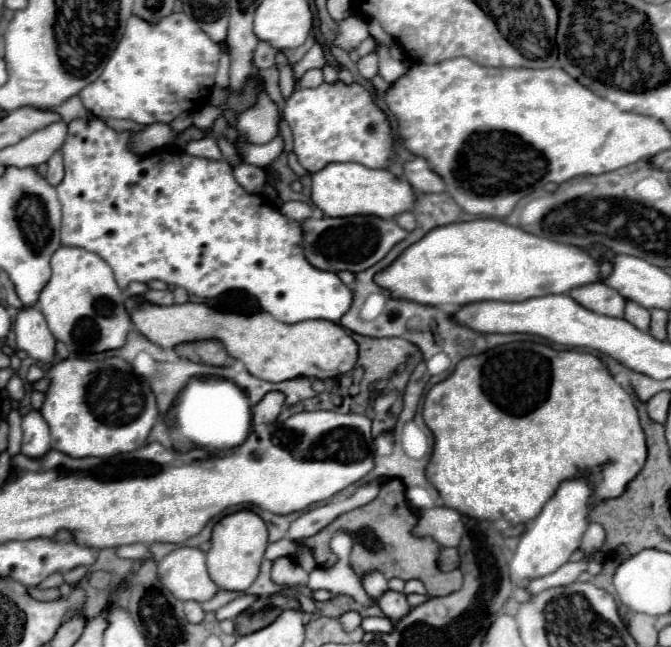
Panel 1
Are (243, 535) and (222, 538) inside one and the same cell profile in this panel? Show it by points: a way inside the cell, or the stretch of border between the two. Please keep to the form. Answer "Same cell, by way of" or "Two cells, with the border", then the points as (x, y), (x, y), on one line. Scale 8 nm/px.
Same cell, by way of (233, 537)

